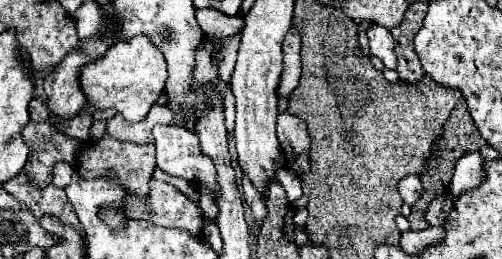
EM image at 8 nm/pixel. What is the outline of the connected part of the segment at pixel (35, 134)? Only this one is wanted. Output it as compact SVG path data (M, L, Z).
M28 121L22 129L22 139L30 149L22 173L34 187L44 187L52 179L52 169L58 161L74 165L82 143L70 135L60 133L50 123Z

